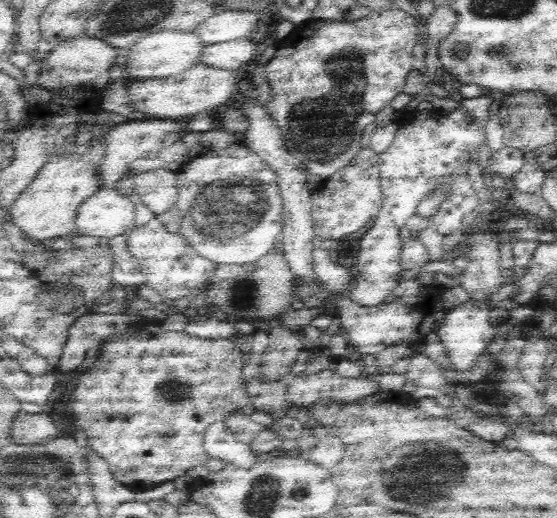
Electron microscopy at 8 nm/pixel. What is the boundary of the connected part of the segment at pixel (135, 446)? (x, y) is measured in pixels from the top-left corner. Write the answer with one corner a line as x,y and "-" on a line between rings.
145,314
141,319
141,323
127,331
115,333
113,337
109,337
109,341
105,341
101,345
103,353
99,355
95,367
87,373
83,373
81,377
81,389
75,391
77,397
71,397
71,407
75,411
75,417
79,419
81,429
87,435
87,447
97,452
97,455
107,463
114,479
122,485
129,485
129,489
137,487
135,491
149,491
155,488
155,485
171,482
179,476
185,476
189,469
195,468
197,465
205,464
208,461
207,452
204,450
204,437
208,427
215,422
223,422
223,419
233,413
237,409
241,409
249,402
248,393
244,388
244,381
242,377
241,367
241,352
237,348
233,349
233,343
229,339
197,339
191,337
188,333
181,333
181,331
161,331
159,322
152,320
153,314

